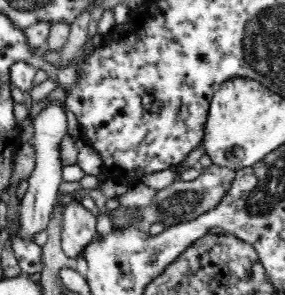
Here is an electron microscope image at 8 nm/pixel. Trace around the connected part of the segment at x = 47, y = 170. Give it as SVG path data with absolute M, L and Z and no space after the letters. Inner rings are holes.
M58 99L45 101L44 106L37 112L33 119L34 137L34 166L28 178L29 188L20 202L20 232L19 236L33 240L32 237L39 230L46 229L53 218L54 207L59 202L59 186L63 180L63 161L61 161L61 142L67 136L67 111L66 104Z

